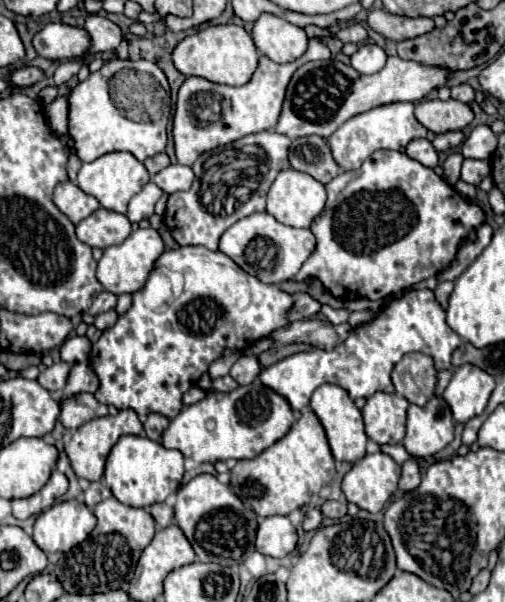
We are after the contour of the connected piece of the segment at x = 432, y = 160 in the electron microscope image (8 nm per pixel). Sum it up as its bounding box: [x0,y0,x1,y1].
[406,138,438,168]

